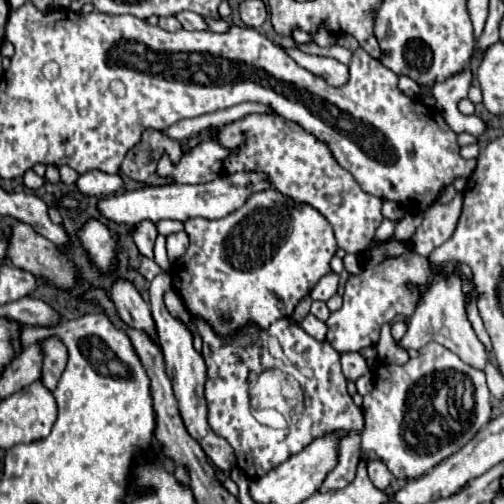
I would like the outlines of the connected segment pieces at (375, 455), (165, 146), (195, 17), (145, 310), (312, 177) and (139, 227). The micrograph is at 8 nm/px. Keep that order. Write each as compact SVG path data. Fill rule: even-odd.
M430 342L416 358L410 358L406 366L378 364L374 368L374 390L364 396L362 412L366 426L362 432L360 458L364 462L382 460L396 478L418 478L470 442L490 420L492 406L484 372L468 366L448 348ZM444 386L448 388L446 416L442 418L436 412L436 416L426 418L426 404L434 402Z
M146 130L140 138L140 142L128 150L124 162L122 162L122 172L136 180L142 182L144 186L166 186L172 184L172 178L162 178L156 168L158 160L168 154L172 164L180 162L182 156L182 146L178 140L172 140L164 136L158 130Z
M180 12L178 22L186 28L186 30L208 30L206 20L200 14L192 14L192 12Z
M116 278L114 284L112 284L112 288L110 288L110 298L112 298L114 306L118 308L120 318L128 326L140 328L146 334L150 334L152 338L156 338L150 306L142 300L142 296L138 294L138 290L134 288L134 284L130 280Z
M246 114L240 120L206 128L196 136L186 138L182 146L184 150L190 150L210 138L230 150L222 164L224 174L266 174L266 180L270 182L270 186L274 186L274 190L292 198L294 202L310 204L314 210L318 210L334 228L338 246L348 254L362 254L374 238L376 228L384 220L380 212L382 200L364 192L352 178L352 174L336 162L330 148L292 120L286 120L278 114Z
M144 220L134 226L134 242L136 242L140 254L144 254L148 258L152 258L152 248L154 248L156 236L158 236L156 224L150 220Z

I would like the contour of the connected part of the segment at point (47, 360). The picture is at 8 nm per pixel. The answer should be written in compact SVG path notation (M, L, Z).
M48 338L48 340L42 340L42 376L40 376L40 382L50 390L54 392L56 386L58 386L58 380L64 372L64 366L66 366L66 360L68 360L68 350L64 346L64 342L60 338Z

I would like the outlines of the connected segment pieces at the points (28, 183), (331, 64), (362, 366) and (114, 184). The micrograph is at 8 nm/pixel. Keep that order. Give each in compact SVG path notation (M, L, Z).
M28 170L28 172L24 174L24 186L26 186L26 188L30 188L30 190L38 190L38 188L42 188L44 184L46 184L46 178L34 174L32 170Z
M290 48L286 52L294 58L294 62L298 62L308 72L324 78L330 86L342 86L344 82L348 82L348 66L344 66L342 62L338 62L334 58L310 56L310 54L304 54L298 48Z
M344 352L342 354L342 372L348 380L356 380L362 374L368 374L368 366L366 360L358 354L358 352Z
M92 170L88 174L82 174L78 178L76 186L78 186L78 192L84 196L108 196L108 194L114 194L116 190L120 190L124 186L124 182L118 174L110 176L100 170Z

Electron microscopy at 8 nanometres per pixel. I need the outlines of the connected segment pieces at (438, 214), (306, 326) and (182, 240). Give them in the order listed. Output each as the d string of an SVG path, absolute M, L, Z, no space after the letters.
M456 192L456 196L448 204L434 202L430 208L426 208L422 224L412 236L412 250L416 250L416 254L428 256L434 248L444 244L456 230L460 210L462 192Z
M308 314L308 316L300 322L300 326L302 326L302 330L304 330L306 334L310 334L310 336L316 338L316 340L324 340L324 338L326 338L326 324L324 324L322 320L318 320L314 314Z
M186 232L170 234L166 238L166 248L168 248L168 260L174 264L184 254L184 250L188 248L188 234Z

